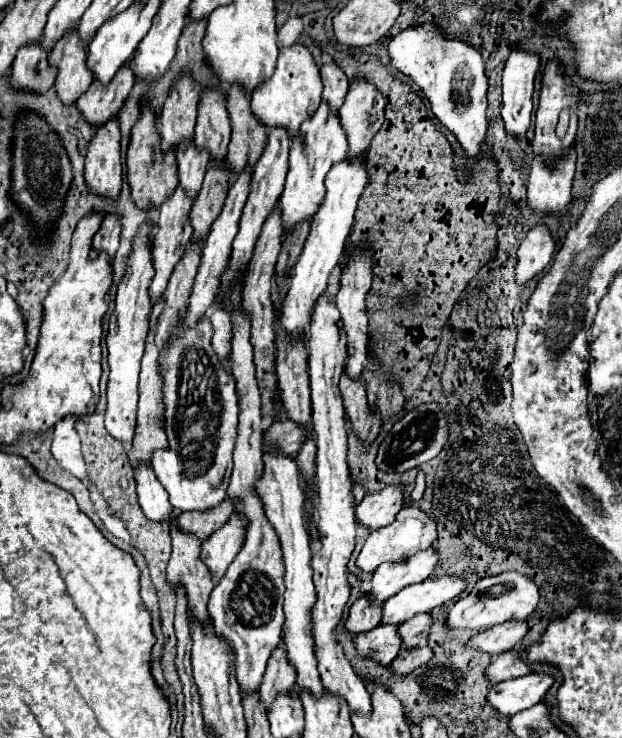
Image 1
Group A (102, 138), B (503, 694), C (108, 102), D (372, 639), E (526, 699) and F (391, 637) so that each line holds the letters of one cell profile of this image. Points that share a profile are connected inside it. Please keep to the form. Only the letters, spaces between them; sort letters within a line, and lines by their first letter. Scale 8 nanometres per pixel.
A
B E
C
D F

